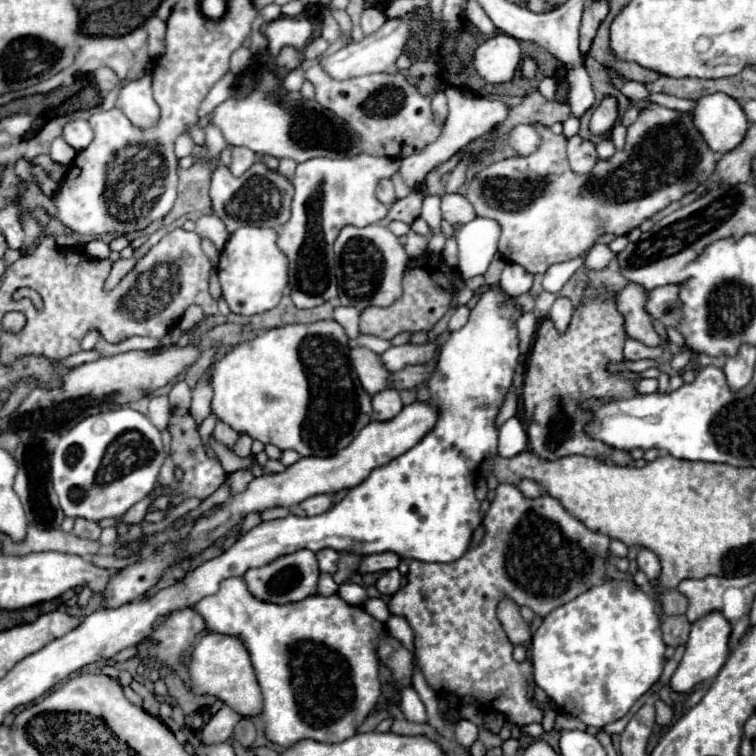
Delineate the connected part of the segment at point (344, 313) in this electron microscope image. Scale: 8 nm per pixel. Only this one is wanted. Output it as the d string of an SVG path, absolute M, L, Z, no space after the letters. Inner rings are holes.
M338 305L334 309L334 321L338 321L348 331L350 339L354 339L358 335L358 317L360 317L360 311L356 307Z

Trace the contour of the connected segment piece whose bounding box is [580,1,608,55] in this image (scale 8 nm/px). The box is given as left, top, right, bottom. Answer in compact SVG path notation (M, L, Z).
M590 1L586 3L582 25L580 25L580 49L582 49L582 55L588 53L588 47L592 43L592 35L596 33L596 27L604 19L604 15L608 15L608 3L590 3Z

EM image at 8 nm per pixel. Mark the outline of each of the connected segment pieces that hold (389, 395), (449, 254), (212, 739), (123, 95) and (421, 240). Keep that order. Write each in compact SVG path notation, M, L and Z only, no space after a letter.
M384 389L372 397L372 407L374 407L372 413L374 421L388 421L400 413L402 401L396 389Z
M454 237L446 239L442 257L444 257L444 261L446 261L450 267L456 267L456 265L458 265L458 249L456 249L456 239L454 239Z
M224 705L202 729L200 737L204 743L224 743L230 739L234 725L242 719L236 711L232 711L228 705Z
M148 75L138 81L126 81L126 85L122 85L118 91L118 101L124 115L138 127L152 127L152 123L156 123L160 109L152 99Z
M408 231L406 239L408 239L406 241L406 253L410 257L420 257L420 255L426 253L426 249L428 249L428 237L422 237L422 235L414 233L414 231Z

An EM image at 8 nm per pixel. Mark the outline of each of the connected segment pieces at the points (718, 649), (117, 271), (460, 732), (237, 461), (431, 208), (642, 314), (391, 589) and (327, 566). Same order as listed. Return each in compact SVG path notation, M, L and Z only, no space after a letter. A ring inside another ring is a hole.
M710 611L708 615L700 617L690 631L690 637L686 641L686 651L684 657L676 669L676 673L672 675L670 687L678 693L688 693L692 691L694 685L714 679L718 675L718 671L722 669L722 665L726 663L730 649L728 649L728 641L730 641L730 633L732 633L732 625L730 621L720 613L720 611Z
M130 257L130 259L118 259L118 261L112 265L112 271L110 271L110 275L108 275L106 283L104 283L104 289L106 289L106 291L114 289L114 287L118 285L118 281L120 281L134 265L136 265L136 259L134 259L134 257Z
M460 719L456 725L456 739L464 747L472 747L472 743L478 739L478 727L472 721Z
M210 437L210 447L214 449L214 453L216 453L216 457L220 459L220 463L222 463L222 467L224 467L224 471L226 473L234 473L234 471L238 471L238 469L248 468L253 455L250 455L247 458L240 458L234 451L230 451L226 445L222 445L220 441L216 441L214 437Z
M440 195L424 197L420 217L432 227L434 233L440 233L440 221L442 221L442 215L440 215Z
M636 283L618 291L618 309L624 315L624 329L628 337L640 339L648 347L660 345L660 337L652 327L652 317L646 311L648 291Z
M392 569L392 571L384 573L384 575L378 579L376 587L378 587L378 591L380 591L382 595L394 595L394 593L400 589L400 579L402 579L400 571L398 571L398 569Z
M322 549L322 551L316 553L316 559L318 559L318 565L320 565L320 571L324 571L324 573L334 573L336 567L338 567L340 553L334 551L334 549Z

